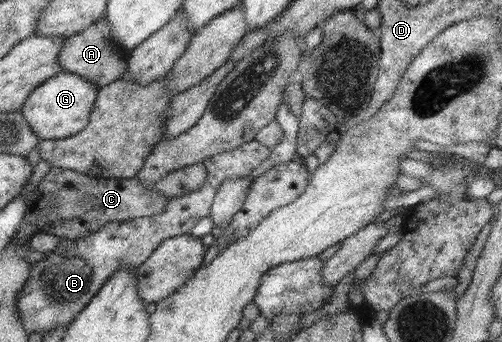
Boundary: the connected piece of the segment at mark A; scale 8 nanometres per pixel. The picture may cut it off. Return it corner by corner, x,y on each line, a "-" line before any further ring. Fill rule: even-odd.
101,17
91,26
83,28
83,31
68,35
57,52
59,67
67,73
87,79
91,85
95,85
97,88
119,79
123,75
123,63
127,60
128,54
121,53
121,49
115,43
111,43
109,32
111,31
109,31
107,19

